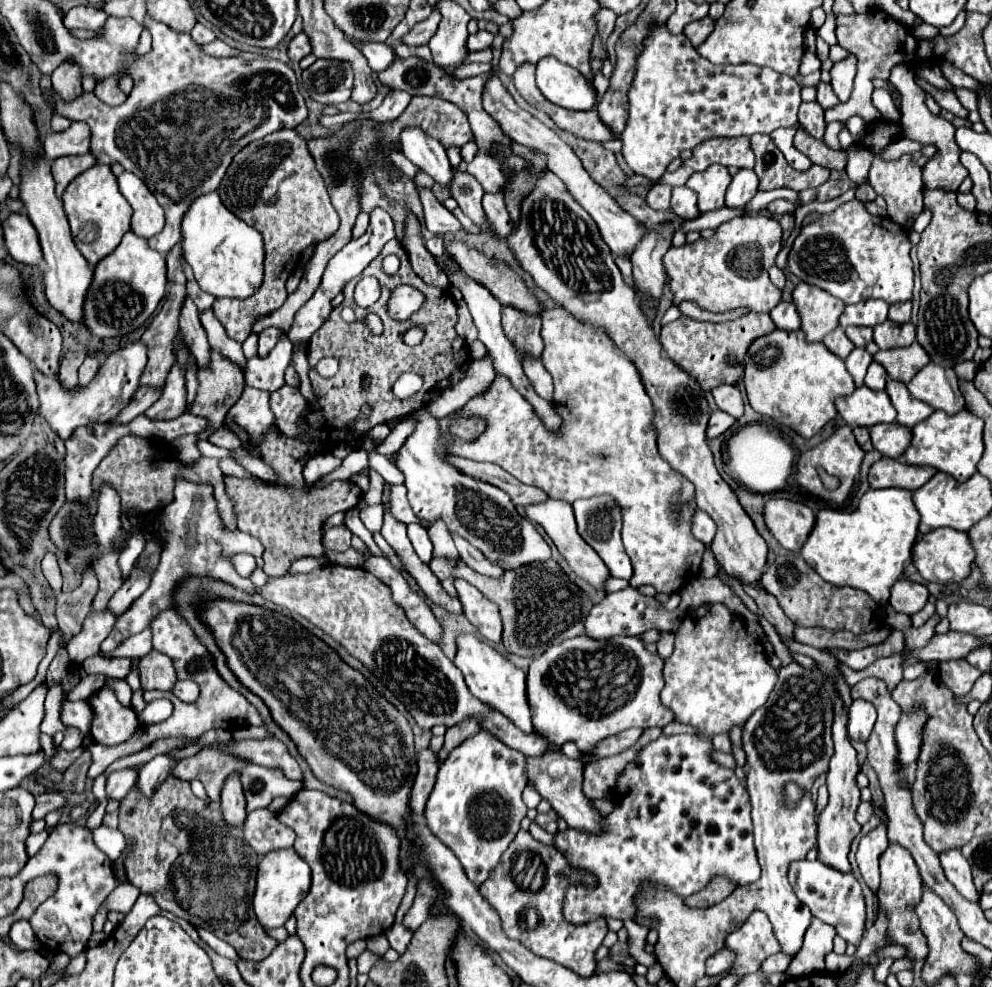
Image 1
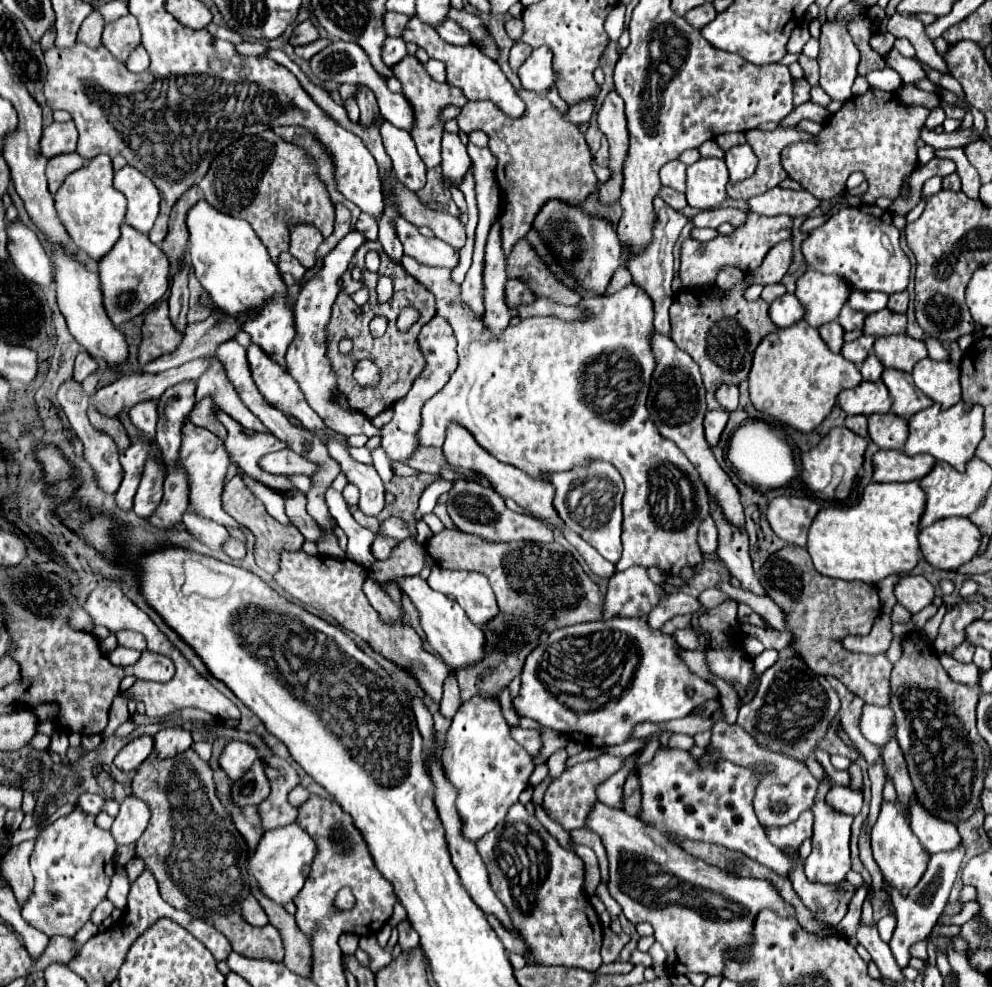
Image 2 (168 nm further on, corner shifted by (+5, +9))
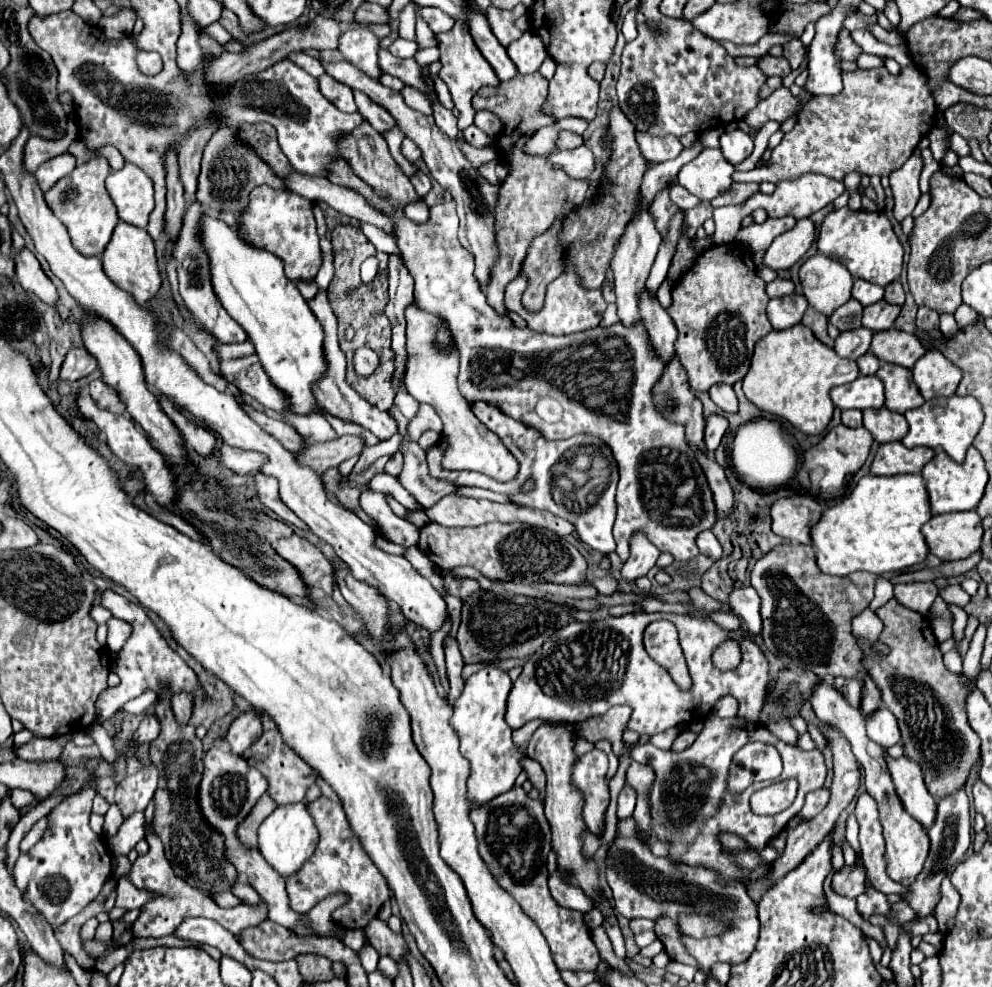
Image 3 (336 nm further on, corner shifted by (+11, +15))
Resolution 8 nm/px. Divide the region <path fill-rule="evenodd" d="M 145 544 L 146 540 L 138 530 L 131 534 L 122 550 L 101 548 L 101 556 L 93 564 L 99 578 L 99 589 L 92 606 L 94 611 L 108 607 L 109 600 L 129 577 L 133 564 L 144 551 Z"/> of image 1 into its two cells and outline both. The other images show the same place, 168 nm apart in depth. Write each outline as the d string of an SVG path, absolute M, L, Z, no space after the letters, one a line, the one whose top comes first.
M138 530L131 534L124 549L120 550L120 569L124 578L129 577L133 564L135 564L136 559L138 559L144 551L145 544L146 540L143 534L140 533L140 530Z
M101 548L101 550L101 556L93 564L99 578L99 589L92 606L94 611L108 607L109 600L126 580L120 569L120 550L117 548Z

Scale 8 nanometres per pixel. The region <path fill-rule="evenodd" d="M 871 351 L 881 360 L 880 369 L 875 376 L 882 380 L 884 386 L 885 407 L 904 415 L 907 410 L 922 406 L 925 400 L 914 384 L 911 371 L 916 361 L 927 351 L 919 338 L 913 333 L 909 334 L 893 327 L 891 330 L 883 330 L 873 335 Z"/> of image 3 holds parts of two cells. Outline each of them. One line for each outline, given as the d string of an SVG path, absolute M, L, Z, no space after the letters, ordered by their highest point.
M893 327L873 335L871 351L881 363L898 364L911 369L927 350L916 335Z
M881 363L875 376L882 380L886 408L904 415L907 410L924 404L925 400L914 384L911 369L898 364Z

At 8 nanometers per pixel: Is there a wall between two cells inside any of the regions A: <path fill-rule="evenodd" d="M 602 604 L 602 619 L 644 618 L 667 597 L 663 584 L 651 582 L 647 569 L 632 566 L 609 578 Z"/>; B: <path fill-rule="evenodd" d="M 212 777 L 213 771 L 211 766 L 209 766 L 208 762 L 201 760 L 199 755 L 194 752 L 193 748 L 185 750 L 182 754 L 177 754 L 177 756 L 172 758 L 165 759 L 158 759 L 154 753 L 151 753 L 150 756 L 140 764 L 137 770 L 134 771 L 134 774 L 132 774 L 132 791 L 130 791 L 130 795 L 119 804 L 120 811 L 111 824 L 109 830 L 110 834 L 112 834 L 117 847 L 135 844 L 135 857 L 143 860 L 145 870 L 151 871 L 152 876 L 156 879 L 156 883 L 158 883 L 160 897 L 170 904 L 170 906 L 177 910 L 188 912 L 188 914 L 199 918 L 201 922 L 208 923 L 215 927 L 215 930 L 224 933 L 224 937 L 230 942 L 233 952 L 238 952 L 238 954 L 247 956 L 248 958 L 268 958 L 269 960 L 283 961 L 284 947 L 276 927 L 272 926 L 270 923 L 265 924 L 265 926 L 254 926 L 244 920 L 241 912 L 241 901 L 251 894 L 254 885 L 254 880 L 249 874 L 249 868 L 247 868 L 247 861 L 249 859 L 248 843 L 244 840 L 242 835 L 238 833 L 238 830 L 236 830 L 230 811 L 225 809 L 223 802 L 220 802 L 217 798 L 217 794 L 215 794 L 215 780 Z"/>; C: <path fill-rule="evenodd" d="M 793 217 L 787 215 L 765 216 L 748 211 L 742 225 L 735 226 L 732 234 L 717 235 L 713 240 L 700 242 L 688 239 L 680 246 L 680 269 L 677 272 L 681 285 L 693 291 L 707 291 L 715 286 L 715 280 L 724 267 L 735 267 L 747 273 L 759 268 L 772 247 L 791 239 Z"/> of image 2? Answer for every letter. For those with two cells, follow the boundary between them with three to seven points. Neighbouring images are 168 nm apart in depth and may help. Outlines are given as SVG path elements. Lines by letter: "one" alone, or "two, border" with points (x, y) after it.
A: one
B: two, border (130, 795), (141, 799), (146, 804), (150, 813), (149, 819), (135, 843)
C: one

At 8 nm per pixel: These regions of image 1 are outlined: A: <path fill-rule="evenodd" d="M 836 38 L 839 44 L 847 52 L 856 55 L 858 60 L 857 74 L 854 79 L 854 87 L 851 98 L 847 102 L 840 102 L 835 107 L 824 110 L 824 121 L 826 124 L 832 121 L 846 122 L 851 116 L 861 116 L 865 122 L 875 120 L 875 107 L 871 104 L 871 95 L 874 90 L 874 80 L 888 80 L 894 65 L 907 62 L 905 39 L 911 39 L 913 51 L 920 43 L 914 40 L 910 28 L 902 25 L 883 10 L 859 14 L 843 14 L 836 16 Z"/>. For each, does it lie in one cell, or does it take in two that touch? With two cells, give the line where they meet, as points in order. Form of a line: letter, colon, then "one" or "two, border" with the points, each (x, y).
A: one

